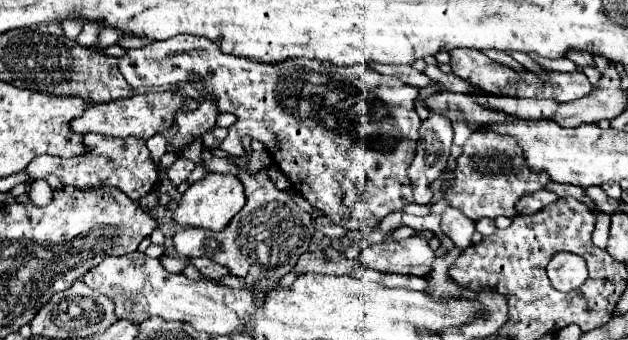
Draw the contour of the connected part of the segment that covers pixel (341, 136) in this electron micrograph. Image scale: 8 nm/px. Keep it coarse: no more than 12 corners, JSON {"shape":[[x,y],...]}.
{"shape":[[208,38],[118,58],[132,88],[200,74],[334,224],[414,202],[418,88]]}

